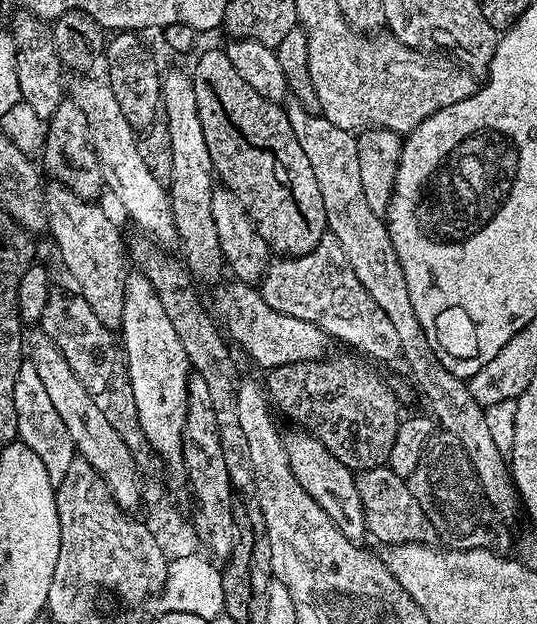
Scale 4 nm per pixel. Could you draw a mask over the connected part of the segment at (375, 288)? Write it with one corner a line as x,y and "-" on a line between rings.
296,100
287,101
284,109
292,124
292,132
296,132
296,140
300,140
300,148
304,148
304,156
308,156
308,164
312,164
312,172
316,172
316,184
320,184
329,233
340,240
340,248
344,248
344,256
348,256
348,264
352,264
352,272
356,272
356,277
360,284
364,284
368,296
372,296
372,300
380,304
384,316
392,320
402,349
401,361
406,362
415,384
422,389
422,394
430,405
429,413
441,429
443,426
454,437
453,441
468,456
482,494
490,501
491,508
498,515
507,516
506,514
520,506
518,488
514,484
514,477
510,475
507,455
502,454
492,440
484,407
476,404
469,385
463,379
444,368
420,324
420,316
416,316
416,308
412,308
412,296
408,296
408,280
404,280
404,268
400,268
396,248
392,248
383,215
372,212
372,208
368,208
368,199
364,196
360,181
357,137
349,130
336,128
332,120
321,114
308,112

